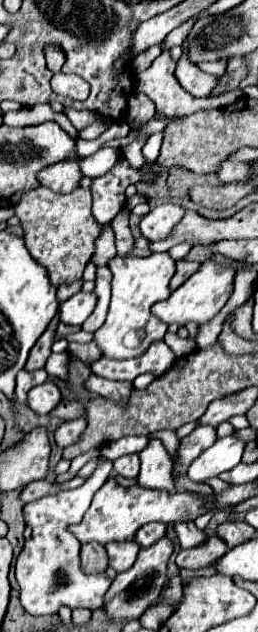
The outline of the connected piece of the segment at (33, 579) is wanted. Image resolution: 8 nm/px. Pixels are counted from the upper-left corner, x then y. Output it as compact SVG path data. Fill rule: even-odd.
M100 456L96 470L86 478L84 486L40 498L24 506L24 520L26 526L32 528L32 540L24 544L24 550L16 560L16 580L20 584L20 602L26 612L34 616L56 614L62 604L70 608L84 606L88 610L102 608L102 598L110 586L110 580L106 578L106 574L82 574L78 558L80 546L78 540L68 532L68 526L82 520L94 492L106 482L110 472L112 460Z

